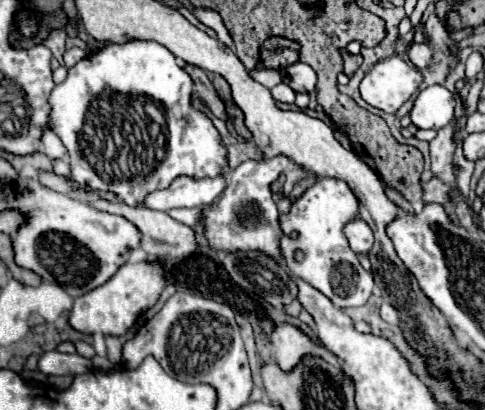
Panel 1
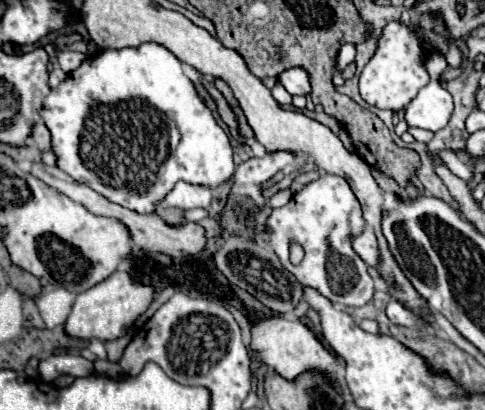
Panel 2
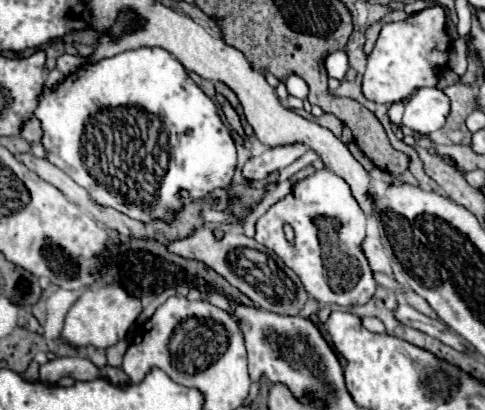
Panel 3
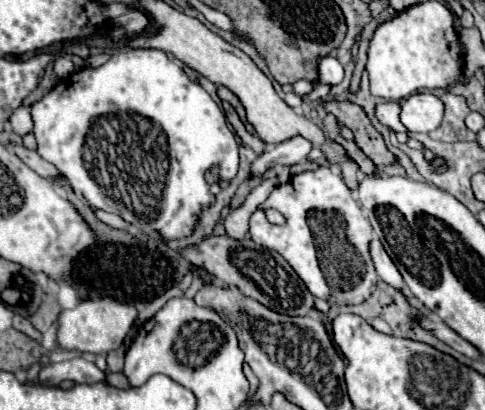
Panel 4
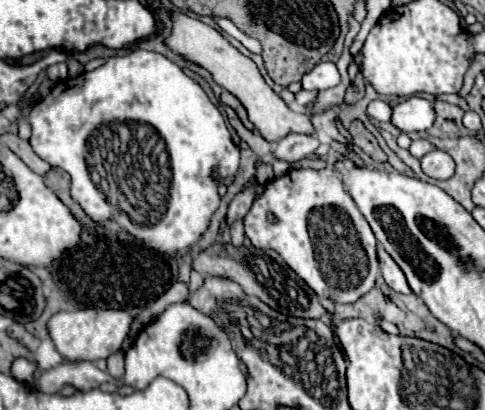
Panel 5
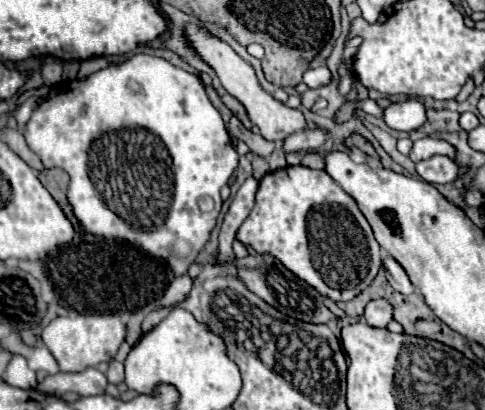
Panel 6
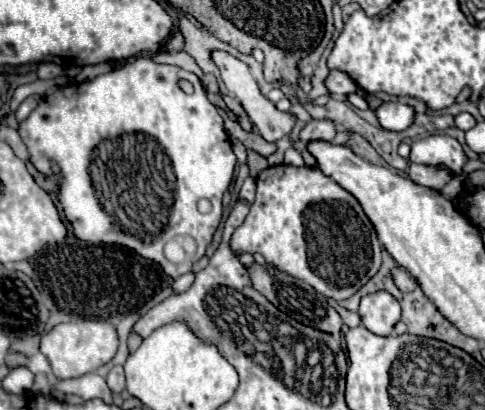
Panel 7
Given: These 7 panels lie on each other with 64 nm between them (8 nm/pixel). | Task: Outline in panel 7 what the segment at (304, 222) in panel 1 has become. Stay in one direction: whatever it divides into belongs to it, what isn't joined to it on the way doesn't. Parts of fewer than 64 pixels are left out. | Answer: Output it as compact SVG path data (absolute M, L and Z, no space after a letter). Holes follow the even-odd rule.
M288 164L268 166L256 178L256 200L244 224L232 234L232 252L240 256L242 252L262 254L268 264L280 268L280 272L308 282L316 292L326 298L344 300L350 298L358 288L362 288L380 268L382 244L368 216L364 214L358 200L336 184L332 178L324 176L318 168L296 168Z

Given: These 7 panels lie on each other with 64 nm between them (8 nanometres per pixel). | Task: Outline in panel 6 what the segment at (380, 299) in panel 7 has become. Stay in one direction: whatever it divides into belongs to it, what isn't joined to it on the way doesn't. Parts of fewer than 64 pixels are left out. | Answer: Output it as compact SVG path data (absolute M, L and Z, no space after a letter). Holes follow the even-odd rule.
M370 300L364 308L364 318L372 328L388 328L388 324L394 320L392 316L392 304L388 300Z

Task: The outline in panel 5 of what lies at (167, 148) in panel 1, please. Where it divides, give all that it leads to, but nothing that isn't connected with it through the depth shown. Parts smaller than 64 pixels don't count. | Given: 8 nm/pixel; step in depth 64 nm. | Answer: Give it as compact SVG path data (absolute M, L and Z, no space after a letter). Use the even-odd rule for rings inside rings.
M132 50L126 56L112 56L108 58L108 62L92 72L84 72L76 78L68 78L58 82L50 94L46 98L42 98L30 112L30 126L32 126L32 136L30 136L30 146L32 150L50 166L58 166L62 170L66 170L72 178L72 186L70 186L70 194L72 198L80 204L80 208L86 212L86 216L100 224L100 226L110 226L116 224L122 230L126 230L130 236L142 240L146 246L150 246L152 250L170 254L174 258L180 258L182 254L188 252L190 246L194 246L200 236L206 232L206 228L210 226L210 218L216 212L216 208L220 206L220 196L218 196L218 186L224 178L234 176L240 164L240 150L236 148L236 144L232 142L232 136L226 128L226 122L220 114L220 110L210 102L210 98L206 96L206 92L200 88L200 84L196 80L192 80L190 76L186 76L182 72L182 68L178 64L174 64L172 60L168 60L166 56L158 54L158 52L148 52L148 50Z

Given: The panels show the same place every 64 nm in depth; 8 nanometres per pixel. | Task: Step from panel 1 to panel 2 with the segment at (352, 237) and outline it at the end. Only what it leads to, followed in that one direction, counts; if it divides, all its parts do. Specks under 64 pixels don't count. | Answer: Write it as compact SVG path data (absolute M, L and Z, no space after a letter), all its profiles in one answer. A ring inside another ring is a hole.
M366 226L366 230L354 238L352 242L354 250L360 254L360 258L372 266L372 268L378 268L380 266L380 250L378 250L378 240L376 240L376 234L372 232L370 226Z

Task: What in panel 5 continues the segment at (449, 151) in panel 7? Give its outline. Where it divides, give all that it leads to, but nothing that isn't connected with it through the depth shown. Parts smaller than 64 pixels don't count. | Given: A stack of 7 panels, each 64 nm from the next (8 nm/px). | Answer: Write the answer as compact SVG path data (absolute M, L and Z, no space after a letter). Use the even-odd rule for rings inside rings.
M414 140L412 146L410 146L410 154L412 154L414 158L422 158L424 154L428 154L428 152L434 150L434 148L436 148L436 146L430 144L428 140Z

